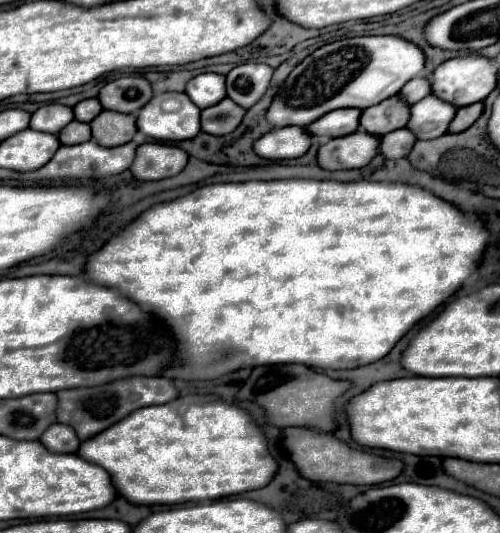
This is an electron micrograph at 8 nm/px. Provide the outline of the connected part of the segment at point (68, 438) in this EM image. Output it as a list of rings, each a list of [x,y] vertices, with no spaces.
[[[60,423],[50,425],[38,441],[52,453],[76,453],[80,447],[80,439],[76,437],[74,429]]]

